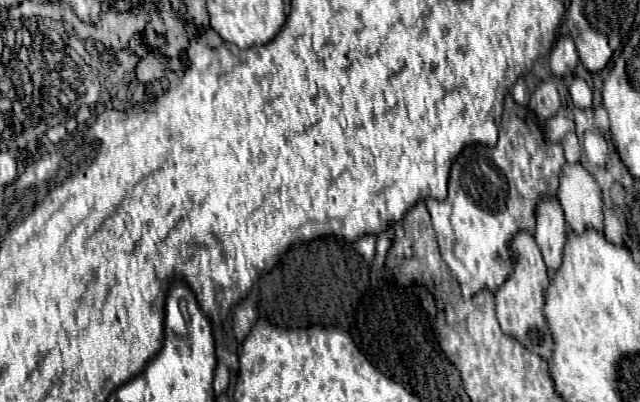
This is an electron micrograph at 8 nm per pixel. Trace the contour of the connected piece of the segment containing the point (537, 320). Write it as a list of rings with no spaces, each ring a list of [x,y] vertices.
[[[518,233],[512,241],[512,247],[518,253],[518,263],[512,277],[496,293],[496,315],[502,331],[508,337],[522,343],[522,347],[534,351],[544,361],[550,361],[554,351],[554,337],[550,335],[550,327],[546,327],[546,315],[542,311],[546,303],[546,287],[550,285],[550,275],[542,261],[542,253],[538,251],[538,245],[530,233]]]

